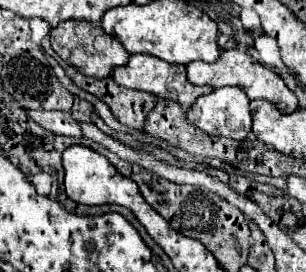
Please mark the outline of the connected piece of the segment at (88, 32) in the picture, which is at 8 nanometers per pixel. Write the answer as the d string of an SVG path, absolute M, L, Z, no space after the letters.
M66 20L66 22L58 24L50 32L50 44L52 44L54 52L66 64L76 66L76 70L80 70L82 74L94 76L94 78L110 76L112 70L116 66L124 66L128 62L128 56L130 56L116 38L108 36L100 28L100 24L92 24L92 22L86 22L86 20Z

